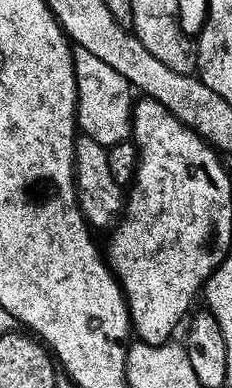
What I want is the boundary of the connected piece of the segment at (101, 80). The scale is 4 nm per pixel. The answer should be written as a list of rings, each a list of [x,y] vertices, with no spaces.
[[[75,47],[72,64],[76,78],[76,118],[77,127],[85,136],[92,137],[104,147],[112,147],[122,139],[129,139],[132,130],[132,104],[134,92],[128,80],[122,78],[118,70],[107,65],[102,58],[95,57],[85,47]]]

